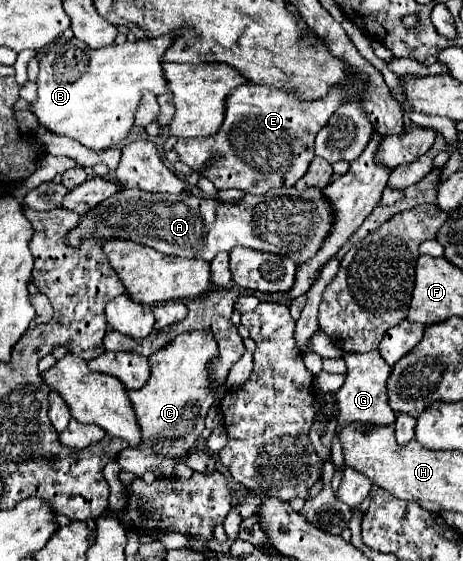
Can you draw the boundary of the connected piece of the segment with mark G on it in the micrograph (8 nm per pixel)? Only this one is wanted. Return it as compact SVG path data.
M368 351L368 353L344 353L344 361L348 367L346 381L338 389L336 399L340 405L340 415L338 423L346 425L352 421L362 421L362 423L372 423L372 425L390 425L396 421L396 413L388 405L388 389L386 381L392 375L392 367L384 363L380 357L380 351Z

